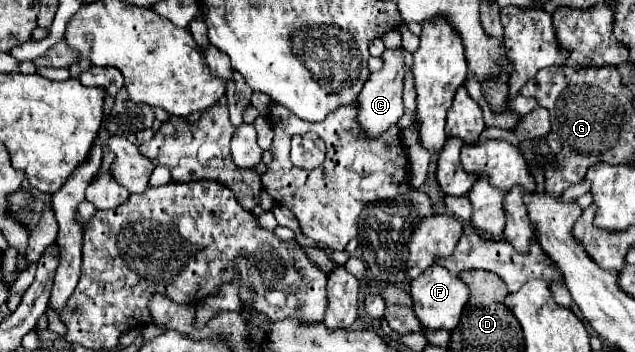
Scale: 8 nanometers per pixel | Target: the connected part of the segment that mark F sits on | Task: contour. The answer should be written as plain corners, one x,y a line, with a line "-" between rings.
430,265
418,279
410,281
410,295
414,301
414,311
416,311
416,315
424,327
430,327
430,329
442,329
444,327
444,329
452,331
460,323
462,311
468,305
470,289
460,277
452,275
444,267

